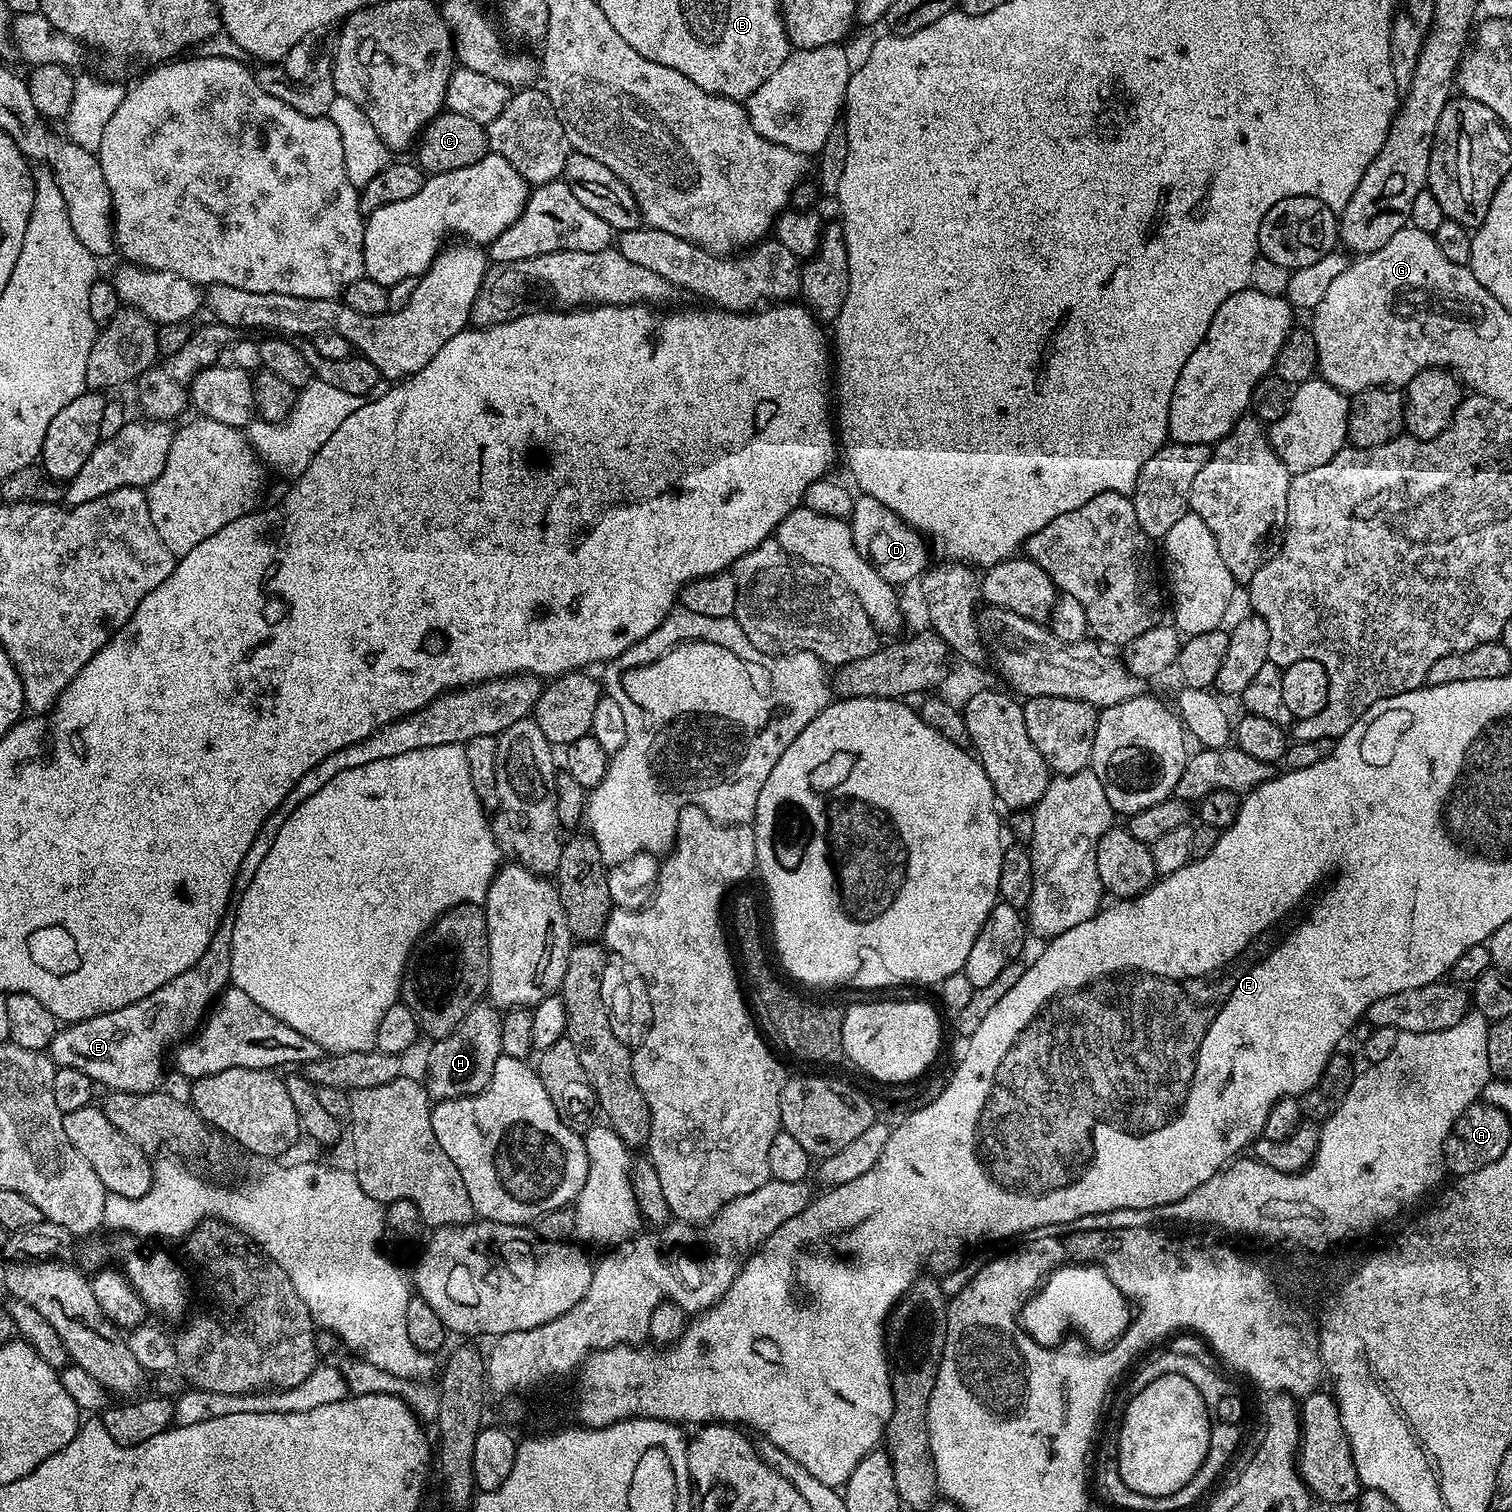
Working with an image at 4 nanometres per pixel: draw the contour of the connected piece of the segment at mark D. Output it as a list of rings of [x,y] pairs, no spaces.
[[[857,495],[852,501],[850,523],[854,546],[868,557],[868,561],[876,567],[878,574],[882,574],[882,578],[886,578],[886,582],[901,586],[900,584],[908,584],[912,579],[924,576],[930,564],[930,548],[925,537],[908,525],[901,516],[894,514],[894,510],[882,506],[878,498]]]

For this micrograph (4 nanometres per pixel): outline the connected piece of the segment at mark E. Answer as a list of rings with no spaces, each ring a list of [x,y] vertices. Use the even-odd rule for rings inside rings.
[[[225,922],[212,936],[206,954],[202,954],[202,958],[198,958],[198,962],[194,966],[190,966],[190,970],[178,974],[178,978],[166,982],[166,986],[154,990],[154,994],[150,994],[122,1010],[98,1014],[94,1018],[78,1020],[61,1027],[46,1049],[47,1055],[52,1057],[52,1062],[57,1068],[70,1067],[73,1070],[80,1070],[97,1085],[105,1084],[105,1089],[113,1092],[157,1091],[161,1087],[160,1079],[164,1076],[164,1055],[167,1054],[168,1047],[170,1047],[170,1052],[173,1046],[179,1045],[185,1039],[186,1034],[195,1033],[216,997],[229,987],[232,979],[230,974],[231,953],[232,925]]]

